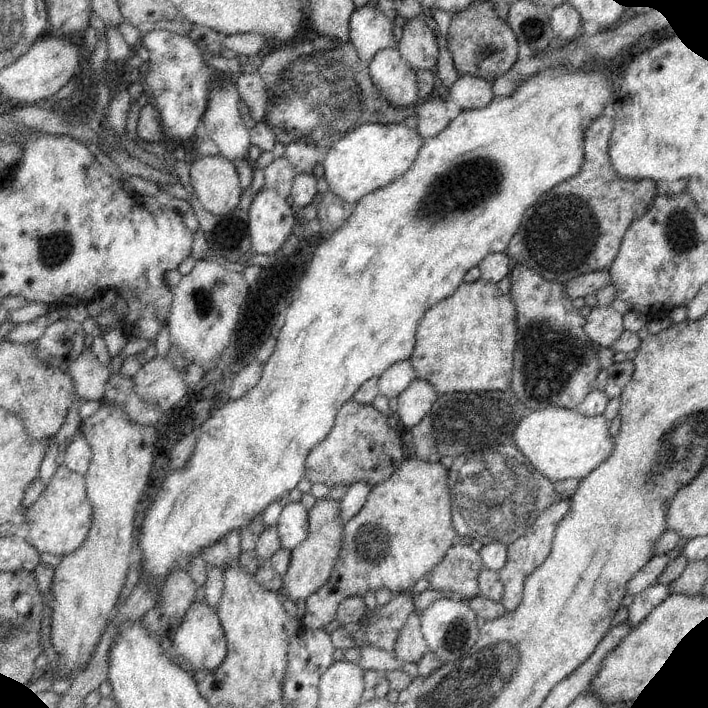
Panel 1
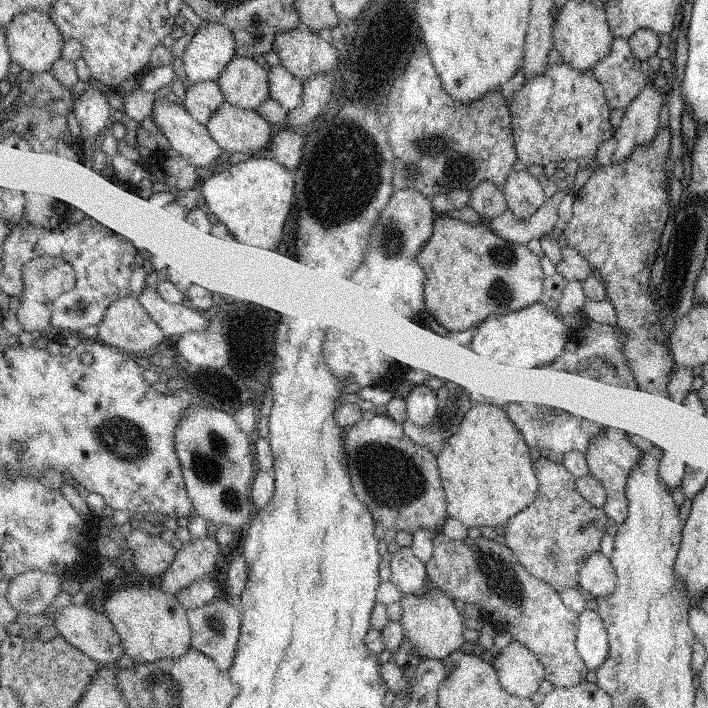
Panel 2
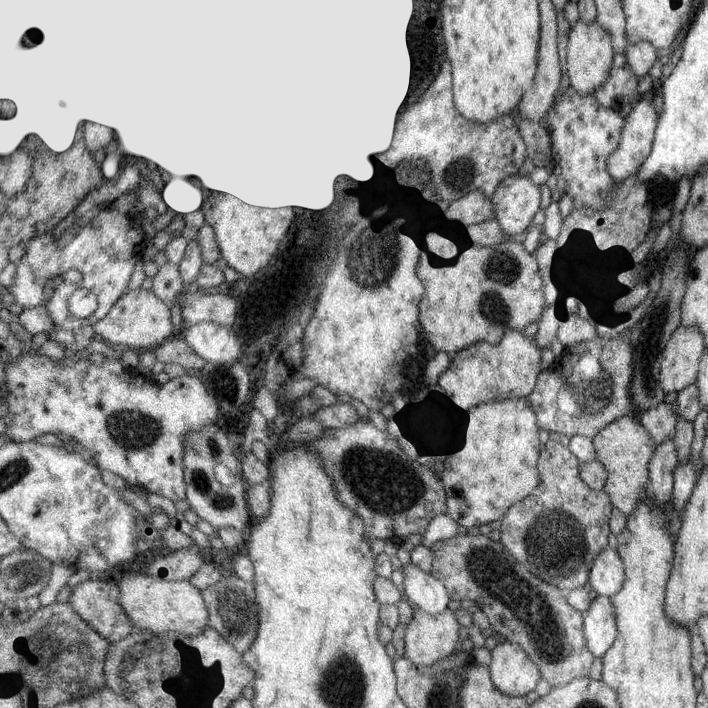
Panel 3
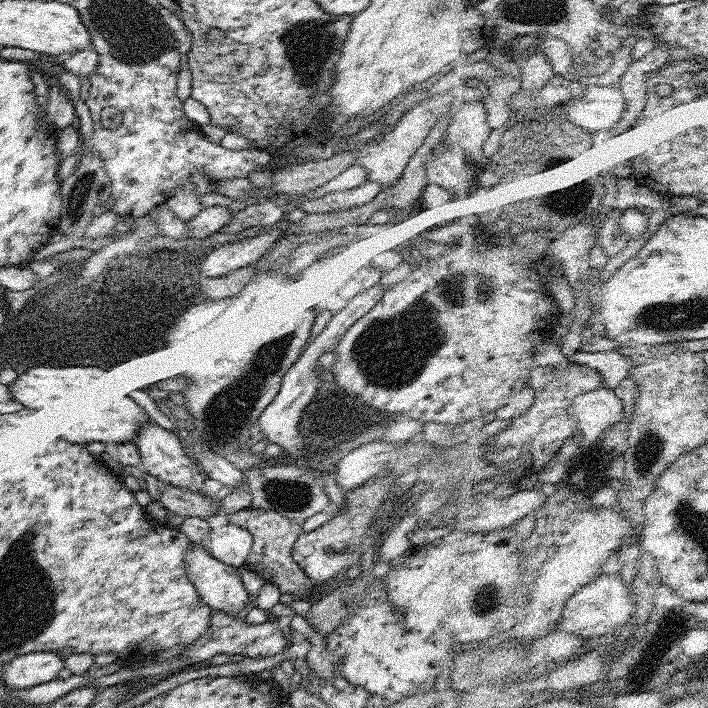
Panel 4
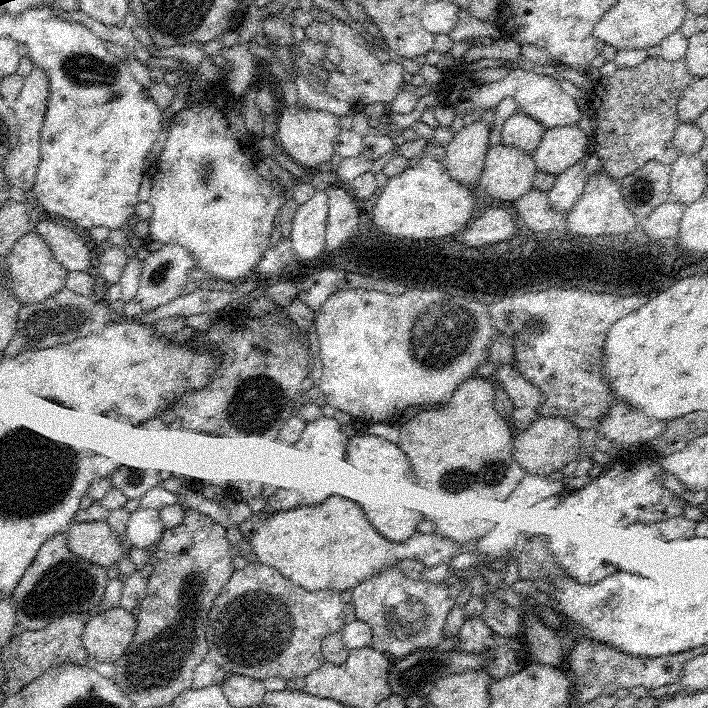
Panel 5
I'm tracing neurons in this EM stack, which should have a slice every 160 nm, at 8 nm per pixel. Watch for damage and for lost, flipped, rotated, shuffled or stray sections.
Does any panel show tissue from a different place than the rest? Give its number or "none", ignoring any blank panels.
4

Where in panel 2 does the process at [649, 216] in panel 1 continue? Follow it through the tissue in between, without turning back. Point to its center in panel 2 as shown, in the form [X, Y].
[561, 114]

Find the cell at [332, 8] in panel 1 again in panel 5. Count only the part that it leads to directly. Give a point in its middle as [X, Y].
[464, 160]

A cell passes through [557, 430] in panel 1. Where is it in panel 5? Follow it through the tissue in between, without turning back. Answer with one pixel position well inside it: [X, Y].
[385, 468]

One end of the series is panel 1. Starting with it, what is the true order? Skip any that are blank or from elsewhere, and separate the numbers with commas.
1, 2, 3, 5

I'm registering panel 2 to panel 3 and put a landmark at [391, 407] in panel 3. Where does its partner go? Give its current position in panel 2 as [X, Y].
[393, 409]

